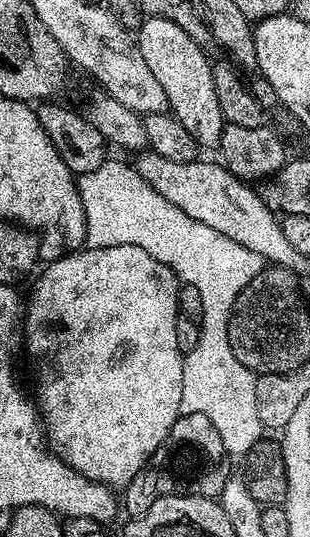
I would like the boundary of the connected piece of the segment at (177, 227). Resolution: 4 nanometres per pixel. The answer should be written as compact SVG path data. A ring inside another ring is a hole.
M107 159L103 167L95 167L95 171L87 171L77 177L77 190L83 199L83 211L87 231L85 245L90 249L111 247L112 245L130 245L143 247L147 255L159 259L167 268L171 269L178 280L186 281L198 288L202 297L203 319L199 322L199 342L194 350L184 354L183 367L183 394L180 400L181 414L205 415L211 423L215 423L219 437L223 440L226 454L243 457L247 451L259 441L264 434L259 411L256 410L255 383L257 382L254 370L251 370L235 358L231 349L229 337L230 313L233 310L235 299L265 266L265 260L257 252L251 251L234 240L223 239L218 241L210 234L206 225L199 225L195 219L183 215L179 207L167 203L159 191L155 191L141 176L132 164L124 165L121 161Z

